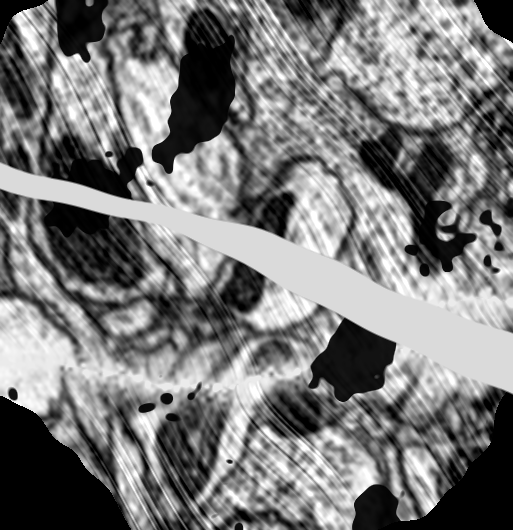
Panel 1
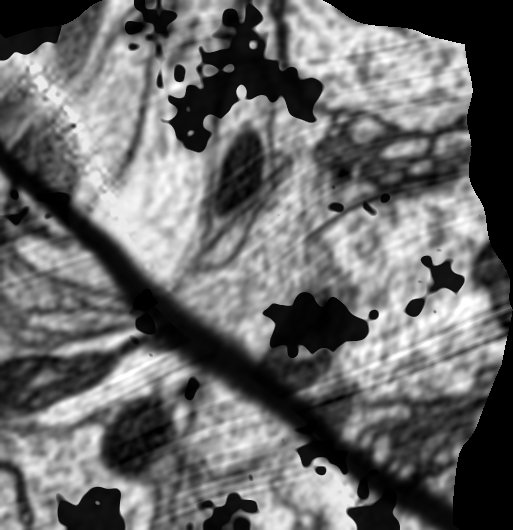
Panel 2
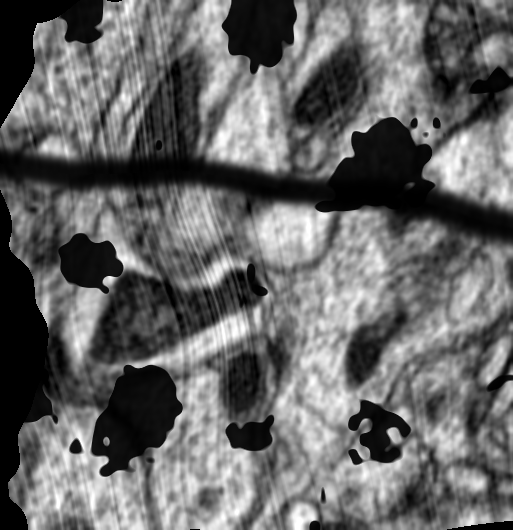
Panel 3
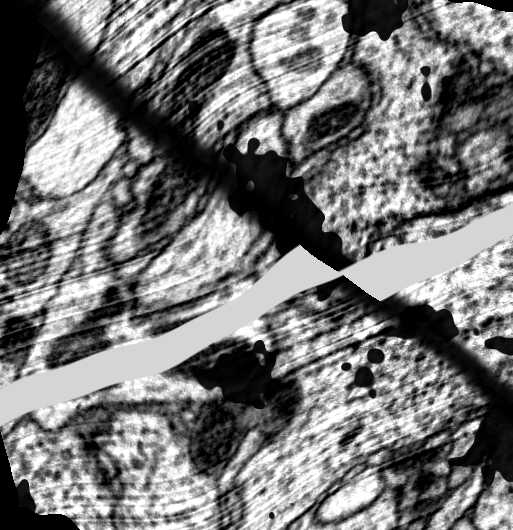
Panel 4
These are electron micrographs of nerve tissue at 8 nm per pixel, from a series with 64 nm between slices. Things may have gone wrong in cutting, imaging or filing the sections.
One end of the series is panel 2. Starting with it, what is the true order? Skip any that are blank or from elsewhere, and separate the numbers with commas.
2, 1, 3, 4

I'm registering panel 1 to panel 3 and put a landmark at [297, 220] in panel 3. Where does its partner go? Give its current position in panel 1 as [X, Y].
[311, 216]

